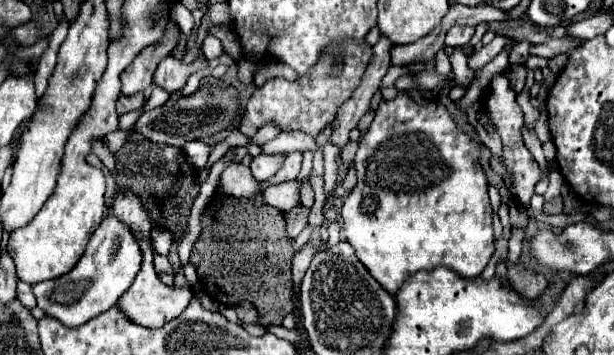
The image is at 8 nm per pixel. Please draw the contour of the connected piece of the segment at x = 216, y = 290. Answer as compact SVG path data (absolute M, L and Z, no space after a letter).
M216 194L208 208L202 212L202 234L192 248L190 262L194 264L198 278L204 290L216 300L218 304L240 304L244 300L252 300L258 310L258 324L282 324L284 316L292 312L292 258L294 252L290 248L290 240L286 238L286 222L284 214L276 208L270 208L262 202L262 196L254 196L250 200L232 198L224 194Z

